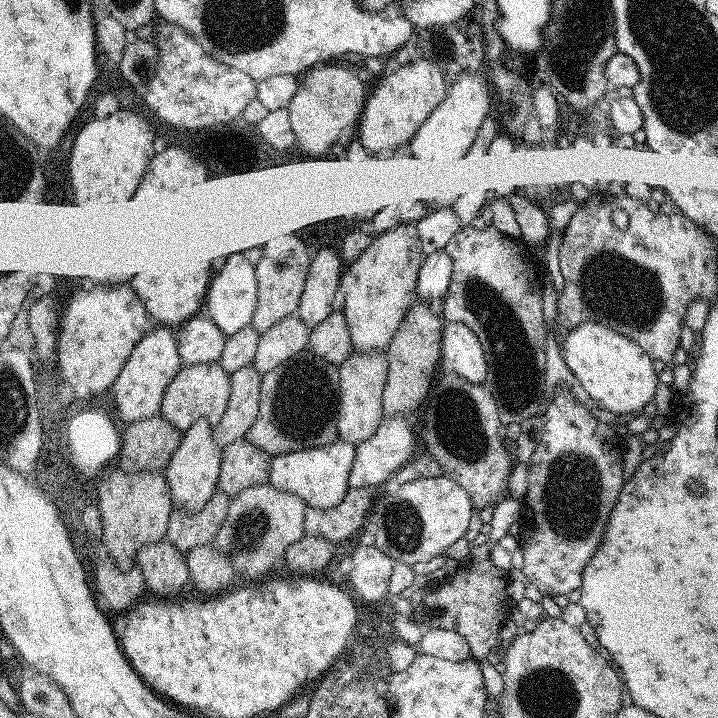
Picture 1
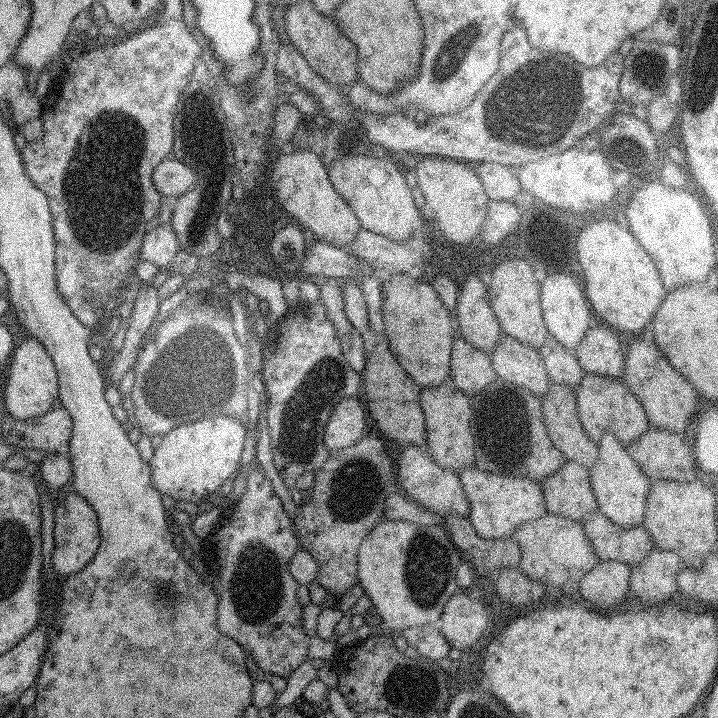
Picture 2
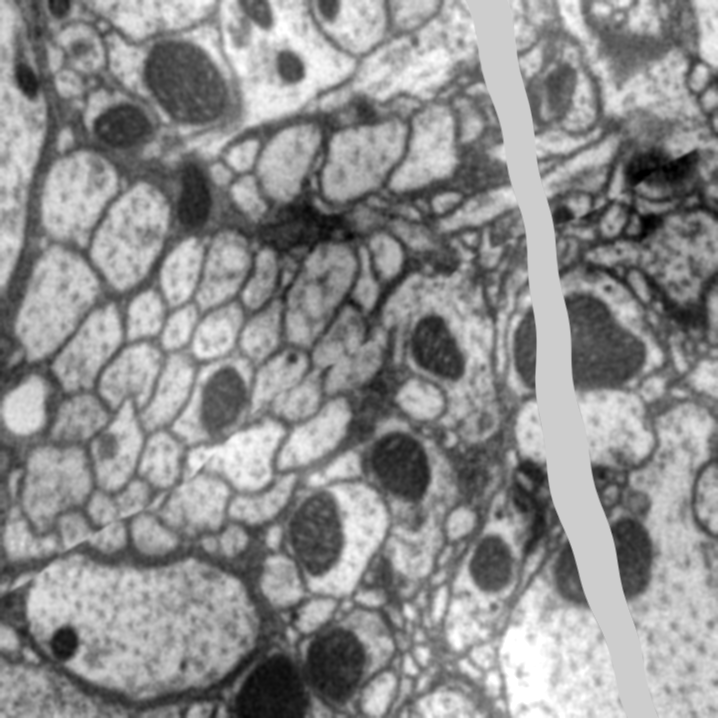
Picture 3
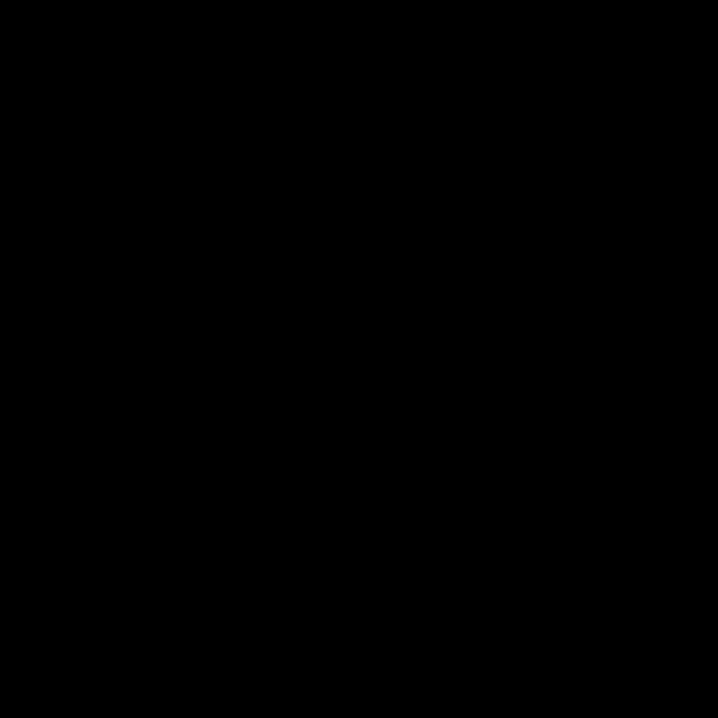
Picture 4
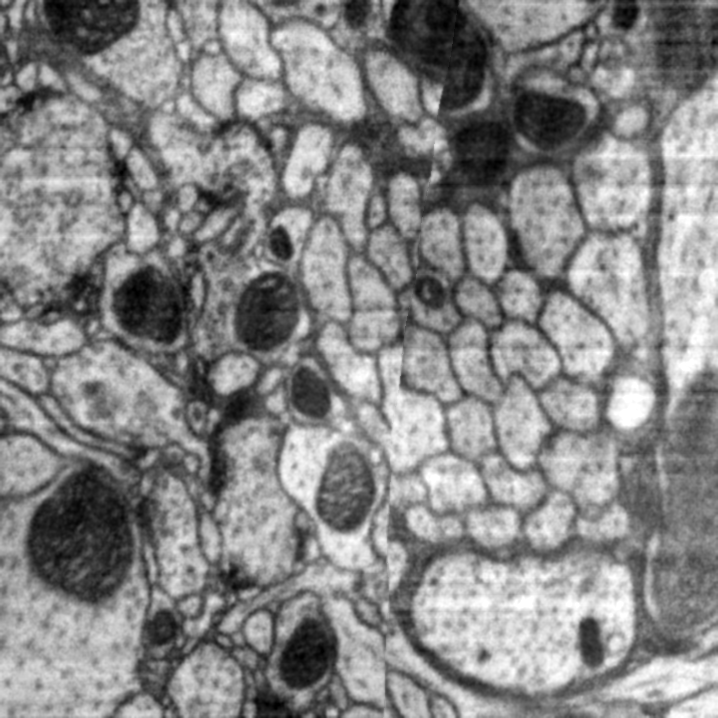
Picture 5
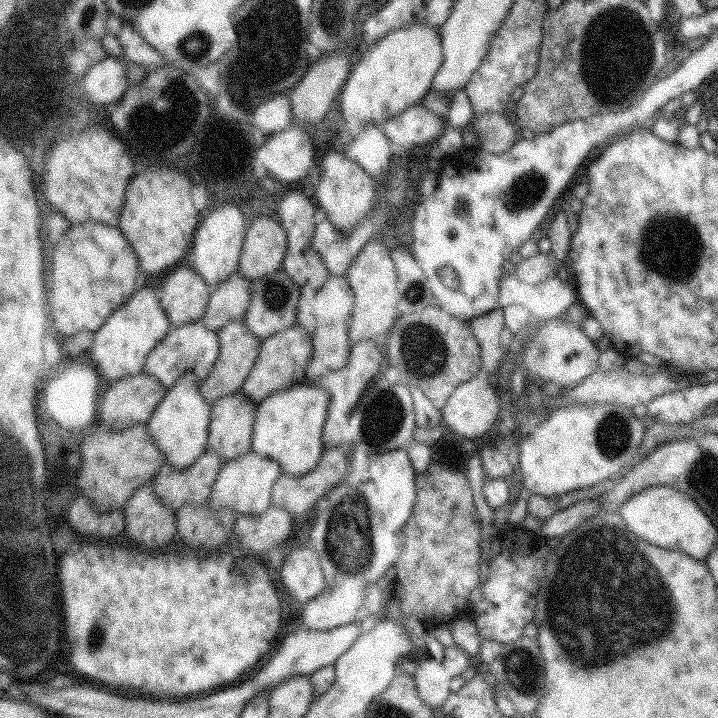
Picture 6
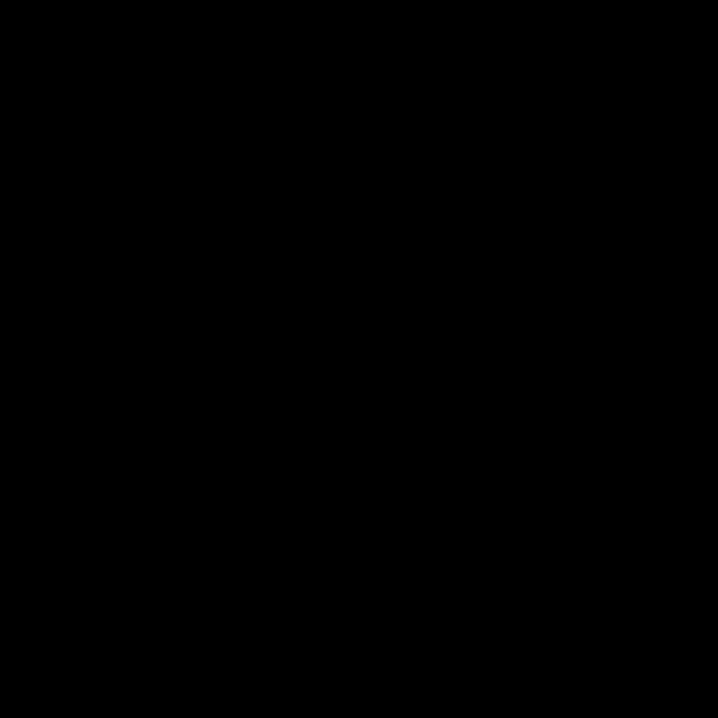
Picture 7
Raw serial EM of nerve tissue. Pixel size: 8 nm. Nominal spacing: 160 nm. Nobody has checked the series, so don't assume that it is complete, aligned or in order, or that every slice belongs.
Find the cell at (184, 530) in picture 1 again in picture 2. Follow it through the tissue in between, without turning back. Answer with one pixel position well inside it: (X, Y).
(610, 543)

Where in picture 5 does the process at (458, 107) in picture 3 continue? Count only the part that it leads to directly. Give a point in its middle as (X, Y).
(214, 81)

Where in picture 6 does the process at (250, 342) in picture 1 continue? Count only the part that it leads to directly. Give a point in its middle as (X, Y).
(228, 303)

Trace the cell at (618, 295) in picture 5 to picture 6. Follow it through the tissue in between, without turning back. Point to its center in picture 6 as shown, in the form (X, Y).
(96, 271)

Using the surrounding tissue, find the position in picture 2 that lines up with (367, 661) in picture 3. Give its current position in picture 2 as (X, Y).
(380, 689)

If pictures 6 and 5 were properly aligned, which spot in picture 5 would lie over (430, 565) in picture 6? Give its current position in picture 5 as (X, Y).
(255, 525)

